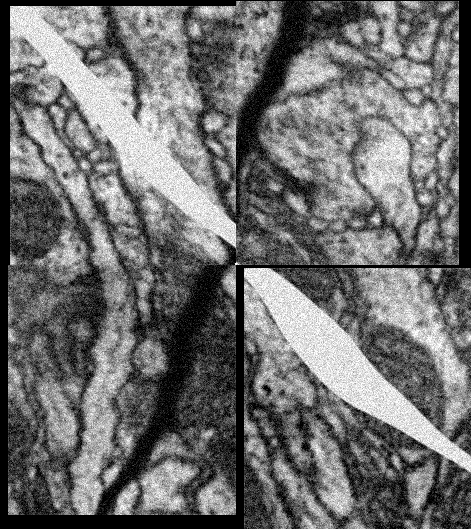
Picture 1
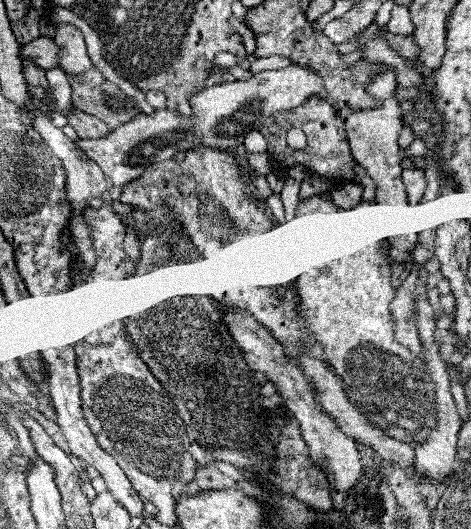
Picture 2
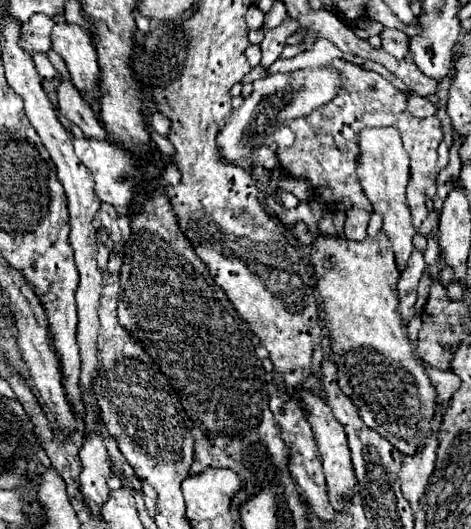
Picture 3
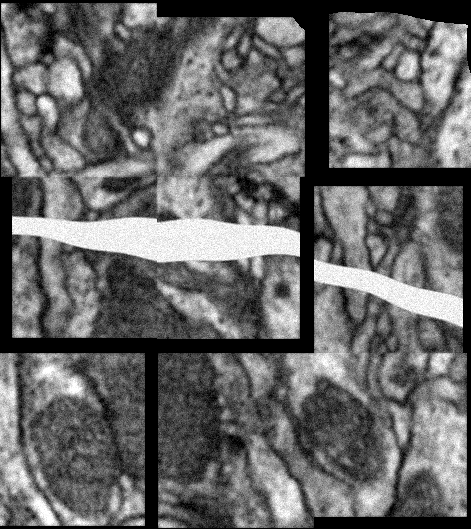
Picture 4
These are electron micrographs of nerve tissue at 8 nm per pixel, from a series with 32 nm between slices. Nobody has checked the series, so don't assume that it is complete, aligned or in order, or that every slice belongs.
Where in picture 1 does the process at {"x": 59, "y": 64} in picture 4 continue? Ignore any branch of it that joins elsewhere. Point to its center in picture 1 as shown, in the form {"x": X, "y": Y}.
{"x": 113, "y": 75}

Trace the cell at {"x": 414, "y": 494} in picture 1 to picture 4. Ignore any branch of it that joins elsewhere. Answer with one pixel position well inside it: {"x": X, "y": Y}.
{"x": 375, "y": 500}

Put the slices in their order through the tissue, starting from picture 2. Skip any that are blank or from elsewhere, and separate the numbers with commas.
2, 4, 3, 1

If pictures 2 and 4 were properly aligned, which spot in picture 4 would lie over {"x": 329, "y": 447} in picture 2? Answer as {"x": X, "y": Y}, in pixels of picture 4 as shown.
{"x": 271, "y": 482}

